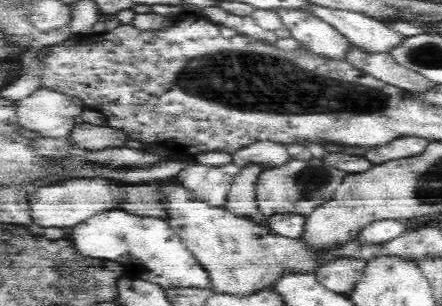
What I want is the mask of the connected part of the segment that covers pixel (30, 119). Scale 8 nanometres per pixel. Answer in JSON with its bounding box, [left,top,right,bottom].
[19,86,87,137]

